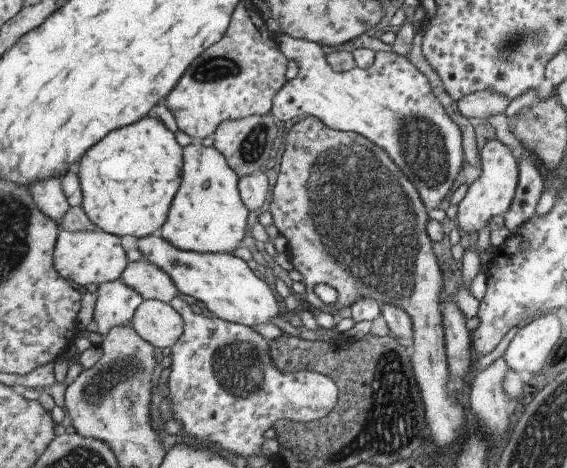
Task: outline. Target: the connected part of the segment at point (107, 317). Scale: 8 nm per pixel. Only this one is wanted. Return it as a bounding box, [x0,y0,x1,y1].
[86,278,141,338]

